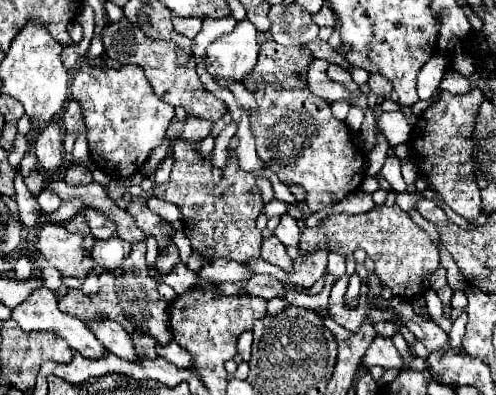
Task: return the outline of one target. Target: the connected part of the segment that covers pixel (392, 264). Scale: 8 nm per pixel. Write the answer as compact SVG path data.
M397 204L387 208L387 206L375 206L371 212L365 214L333 214L327 216L321 224L309 228L305 226L301 230L301 254L313 254L317 250L321 250L325 246L327 252L337 252L343 256L353 254L355 248L363 248L367 252L367 256L375 262L375 272L381 278L383 286L389 286L393 290L393 296L397 298L405 298L405 300L415 300L421 298L421 294L425 294L429 290L429 276L439 268L439 252L437 246L431 242L431 238L427 236L427 232L417 226L407 212L403 212Z

